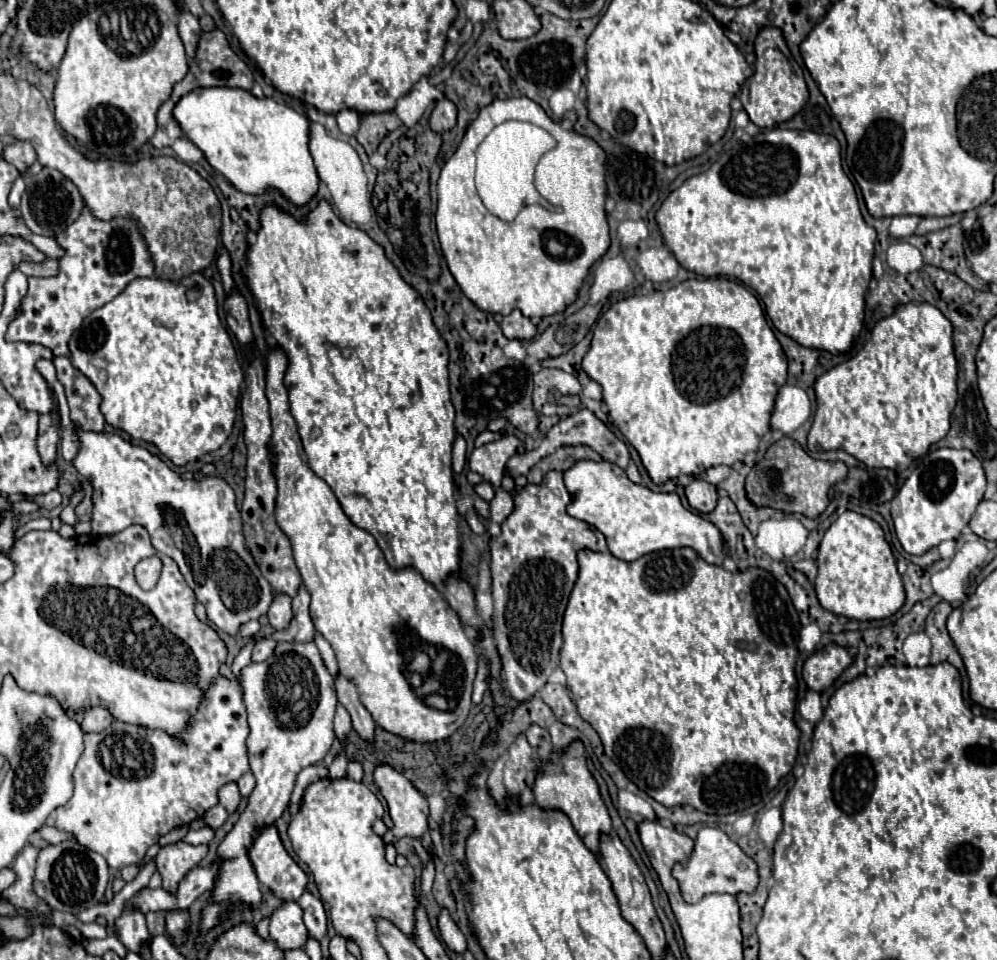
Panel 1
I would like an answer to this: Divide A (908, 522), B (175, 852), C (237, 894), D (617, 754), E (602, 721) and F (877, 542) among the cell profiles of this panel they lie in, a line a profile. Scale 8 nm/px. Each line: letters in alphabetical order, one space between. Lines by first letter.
A
B
C
D E
F

